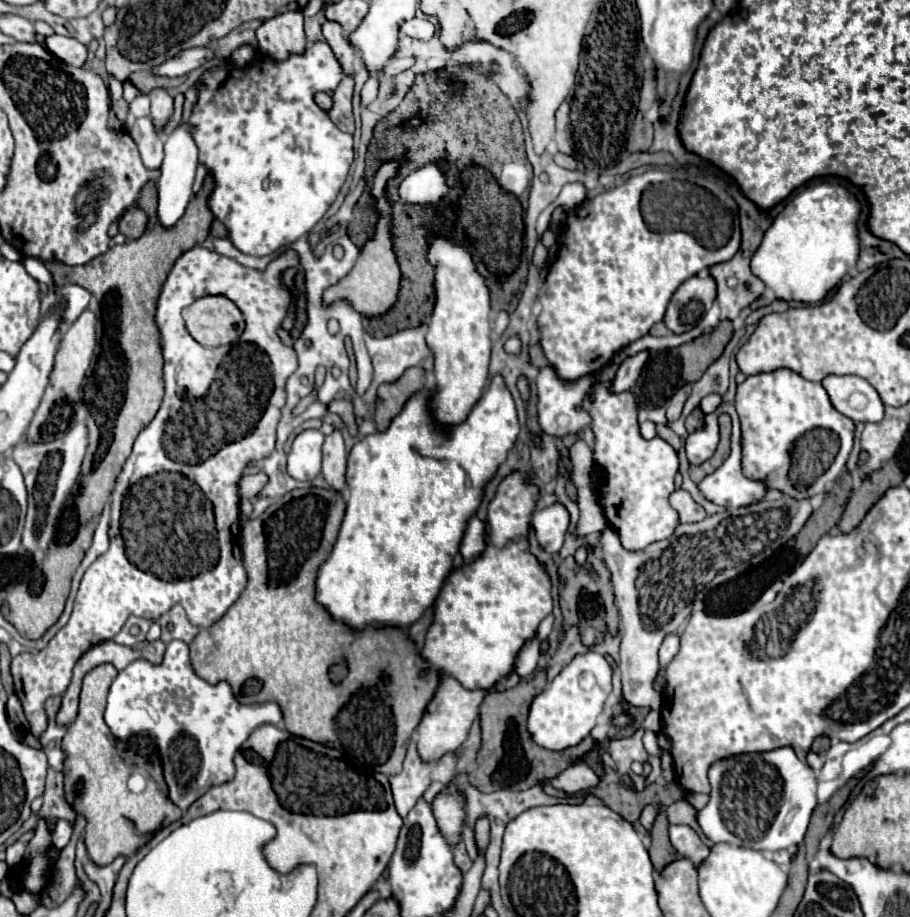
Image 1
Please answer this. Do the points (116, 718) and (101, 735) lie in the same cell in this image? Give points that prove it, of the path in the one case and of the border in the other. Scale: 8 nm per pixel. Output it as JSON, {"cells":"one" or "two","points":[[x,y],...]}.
{"cells":"two","points":[[118,671],[107,696],[104,717],[112,733],[121,742]]}

